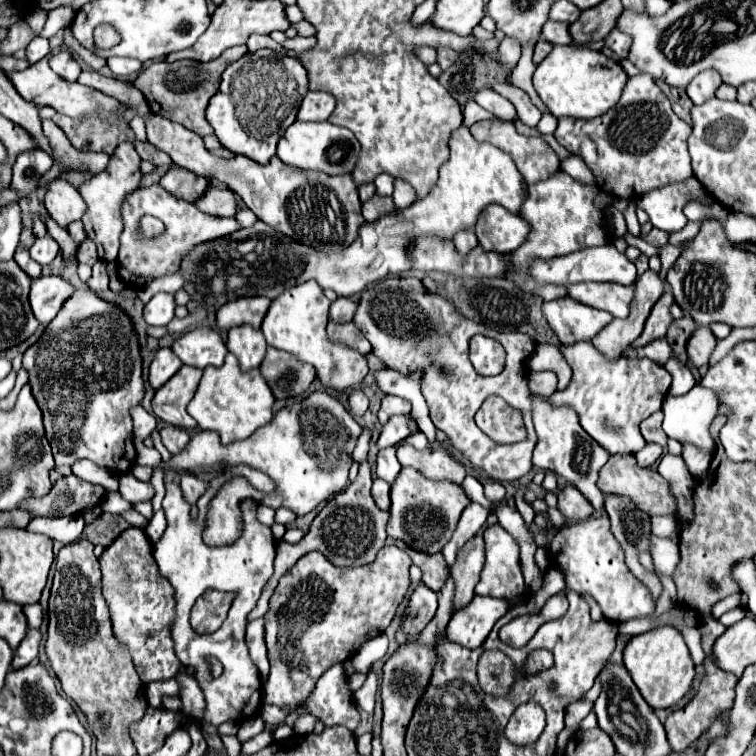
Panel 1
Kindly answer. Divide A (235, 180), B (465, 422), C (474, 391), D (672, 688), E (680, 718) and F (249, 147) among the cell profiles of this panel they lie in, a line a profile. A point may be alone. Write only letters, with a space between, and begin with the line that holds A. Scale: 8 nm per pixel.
A
B C
D
E
F

